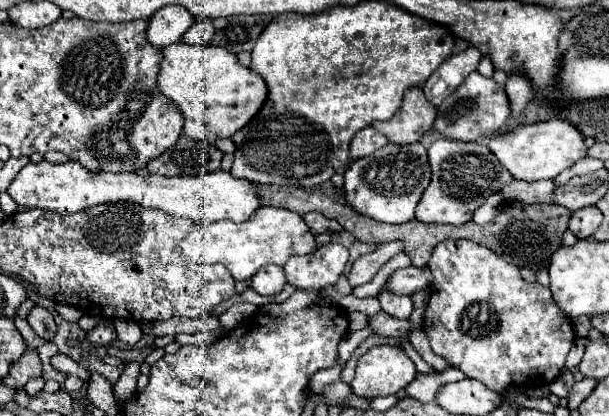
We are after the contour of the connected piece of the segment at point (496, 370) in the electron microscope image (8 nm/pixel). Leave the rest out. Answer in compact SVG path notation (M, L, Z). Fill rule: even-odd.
M469 239L441 241L435 247L427 267L433 273L433 283L429 289L431 297L425 309L423 331L427 333L435 355L445 357L455 369L461 369L467 377L485 383L493 391L503 391L531 381L551 383L559 377L565 357L573 345L571 323L563 309L555 305L547 287L527 283L515 265Z

